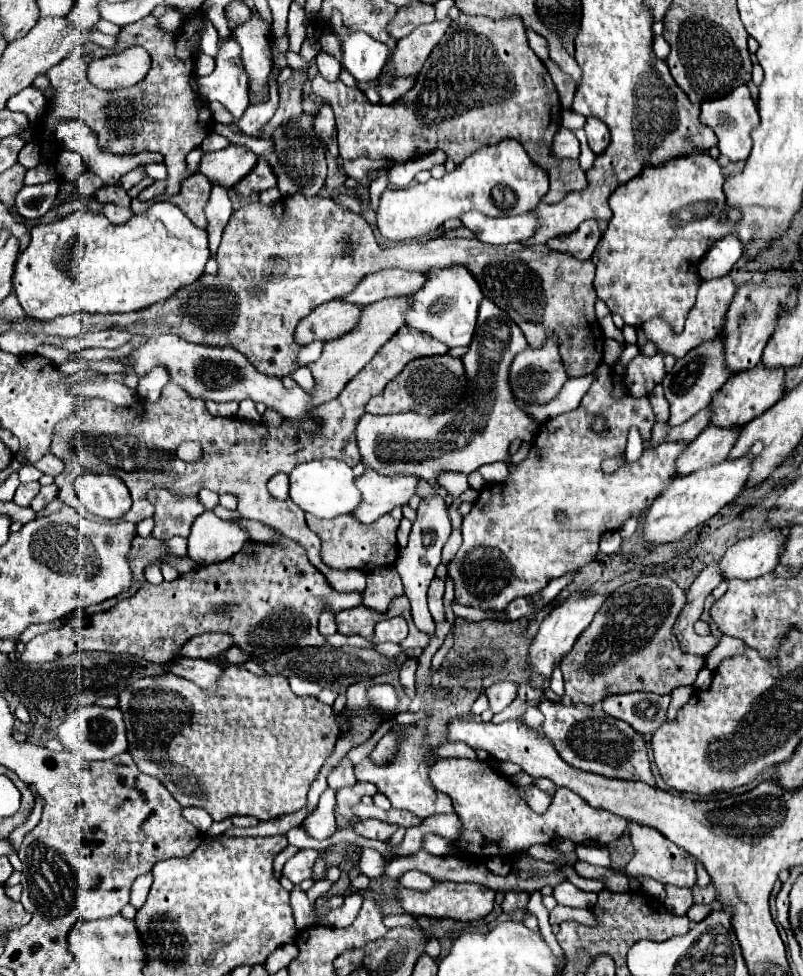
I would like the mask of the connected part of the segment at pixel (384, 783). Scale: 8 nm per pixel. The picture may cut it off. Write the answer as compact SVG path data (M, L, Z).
M406 727L406 731L408 731L408 739L404 743L400 743L396 757L388 765L380 767L380 765L374 765L370 759L364 759L356 767L356 779L374 783L378 787L378 791L384 793L392 801L394 809L412 811L420 819L426 819L436 813L454 813L450 797L446 793L436 791L428 779L428 767L432 765L432 761L426 761L426 753L432 751L432 747L424 745L424 741L422 741L424 731L418 727Z

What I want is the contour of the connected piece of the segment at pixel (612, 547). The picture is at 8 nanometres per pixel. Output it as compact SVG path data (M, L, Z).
M618 531L606 532L599 543L599 551L606 554L615 553L622 545L622 538Z

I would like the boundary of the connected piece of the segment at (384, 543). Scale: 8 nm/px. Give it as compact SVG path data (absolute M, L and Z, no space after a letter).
M310 513L306 515L308 527L318 533L322 541L322 561L334 569L360 569L362 573L372 573L374 569L390 569L398 559L398 543L396 543L396 529L400 521L392 519L390 515L380 517L370 525L358 523L352 515L342 515L334 519L318 519Z

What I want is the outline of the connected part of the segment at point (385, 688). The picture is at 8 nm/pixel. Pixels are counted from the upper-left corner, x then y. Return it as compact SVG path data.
M374 685L368 689L368 697L376 703L376 705L382 705L384 709L392 709L396 707L398 703L398 697L396 697L396 691L394 687L390 685Z

